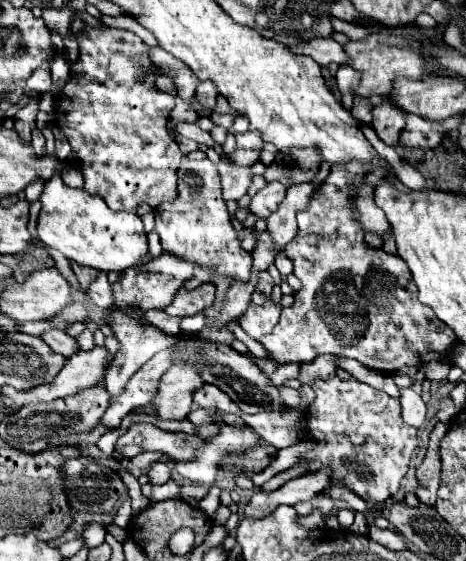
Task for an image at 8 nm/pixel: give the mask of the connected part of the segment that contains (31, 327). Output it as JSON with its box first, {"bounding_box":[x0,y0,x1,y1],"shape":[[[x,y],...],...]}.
{"bounding_box":[16,321,53,336],"shape":[[[46,321],[17,322],[16,330],[29,335],[40,336],[43,331],[52,327],[53,325]]]}

